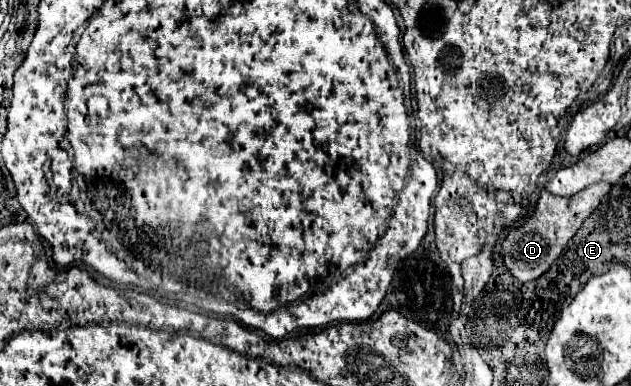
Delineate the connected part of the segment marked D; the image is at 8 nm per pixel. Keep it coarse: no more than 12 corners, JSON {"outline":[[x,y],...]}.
{"outline":[[541,191],[533,215],[509,227],[497,255],[521,283],[551,267],[609,193]]}

